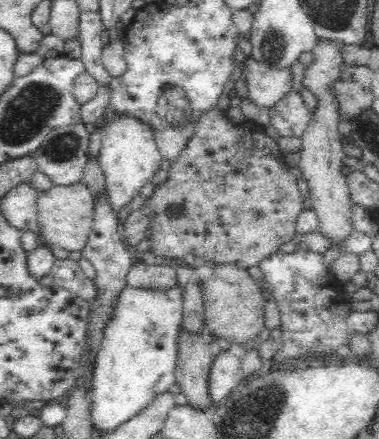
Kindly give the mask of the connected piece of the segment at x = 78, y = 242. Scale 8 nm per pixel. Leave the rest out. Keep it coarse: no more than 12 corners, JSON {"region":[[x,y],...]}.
{"region":[[82,181],[38,192],[38,234],[78,252],[95,197]]}

